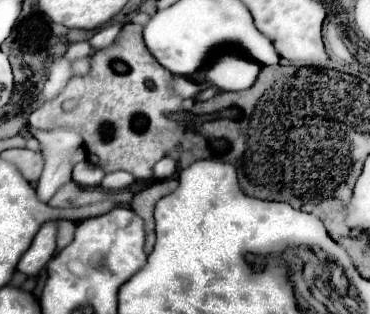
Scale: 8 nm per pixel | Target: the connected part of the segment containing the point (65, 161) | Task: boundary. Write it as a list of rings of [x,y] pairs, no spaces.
[[[31,129],[33,137],[39,139],[41,147],[43,147],[43,157],[45,157],[45,169],[43,175],[37,183],[37,197],[47,203],[55,191],[65,185],[67,181],[71,181],[71,153],[81,147],[83,139],[79,133],[71,131],[71,129],[53,129],[53,131],[37,131]]]

